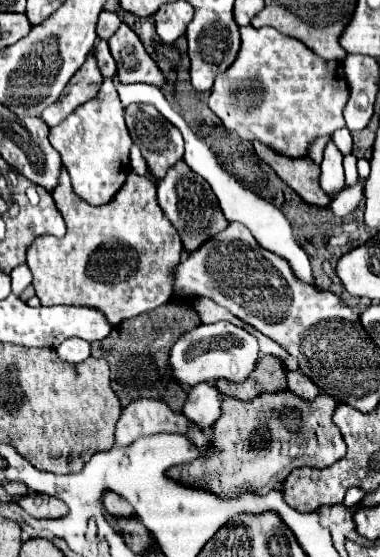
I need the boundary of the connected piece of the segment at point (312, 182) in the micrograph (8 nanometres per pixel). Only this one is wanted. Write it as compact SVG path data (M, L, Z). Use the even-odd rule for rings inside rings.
M253 140L253 148L257 156L267 162L277 172L277 176L285 184L289 184L307 204L315 204L321 208L329 206L331 198L321 190L319 168L311 158L289 158L257 140Z

